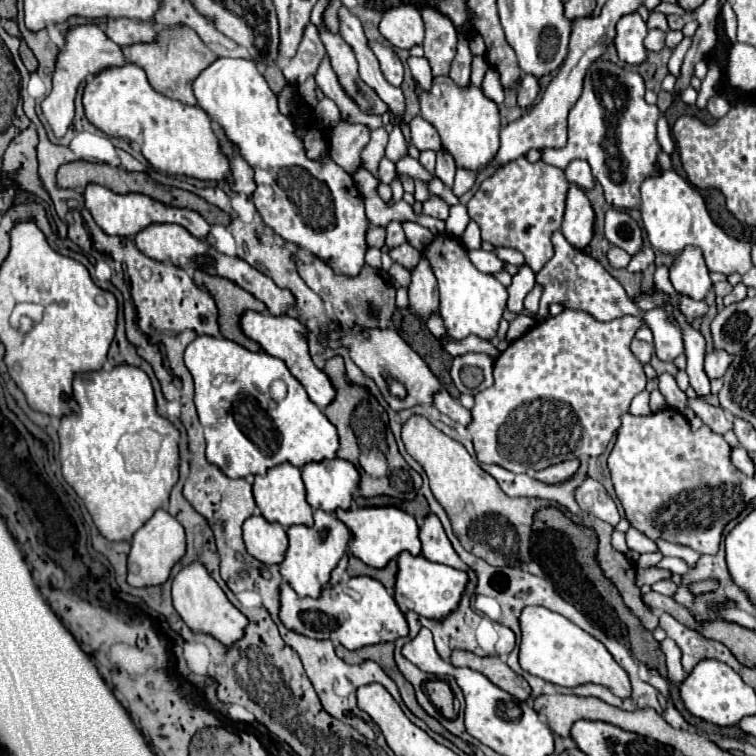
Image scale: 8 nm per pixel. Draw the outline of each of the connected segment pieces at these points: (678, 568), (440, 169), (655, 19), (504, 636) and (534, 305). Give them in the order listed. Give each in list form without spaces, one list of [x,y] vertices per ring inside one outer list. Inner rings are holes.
[[[665,556],[655,568],[663,568],[663,570],[669,570],[671,574],[685,574],[687,572],[687,564],[681,560],[681,558],[669,558]]]
[[[439,150],[439,152],[437,152],[437,168],[435,168],[435,174],[437,174],[447,186],[453,184],[455,168],[457,168],[457,166],[455,166],[453,156],[451,156],[447,150]]]
[[[651,12],[651,14],[649,14],[649,20],[647,20],[647,28],[649,28],[649,30],[659,28],[659,30],[667,32],[667,18],[665,18],[665,14],[655,14],[655,12]]]
[[[497,624],[497,634],[499,634],[499,640],[497,640],[497,656],[501,658],[501,660],[507,660],[507,656],[509,656],[509,652],[515,648],[515,634],[509,630],[509,628],[505,628],[505,626],[501,626],[501,624]]]
[[[535,284],[533,290],[527,294],[527,298],[525,298],[525,308],[531,312],[531,314],[537,314],[537,310],[539,310],[539,302],[542,295],[543,289],[539,284]]]

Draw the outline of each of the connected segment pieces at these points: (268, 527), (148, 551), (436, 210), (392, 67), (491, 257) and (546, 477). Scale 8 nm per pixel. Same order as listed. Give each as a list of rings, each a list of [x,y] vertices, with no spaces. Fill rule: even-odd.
[[[253,514],[243,522],[243,540],[247,552],[263,564],[283,562],[287,550],[287,534],[281,524],[267,522],[261,514]]]
[[[157,510],[133,536],[131,554],[129,554],[129,574],[127,584],[135,588],[161,586],[169,580],[171,568],[185,556],[185,530],[183,526],[167,512]]]
[[[429,196],[429,198],[423,202],[423,214],[429,214],[429,216],[433,216],[433,218],[445,220],[447,214],[449,214],[449,206],[447,206],[441,198]]]
[[[369,42],[369,46],[377,54],[377,60],[381,64],[381,72],[385,74],[387,82],[393,84],[393,86],[401,86],[401,82],[403,82],[403,66],[401,66],[397,54],[393,52],[393,48],[383,46],[379,42]]]
[[[467,250],[467,256],[469,256],[469,260],[475,264],[475,268],[477,268],[479,272],[493,274],[493,272],[503,270],[503,262],[501,262],[493,252],[485,252],[485,250]]]
[[[569,460],[569,462],[561,462],[545,470],[539,470],[535,472],[533,478],[543,484],[561,484],[561,482],[571,480],[577,474],[577,470],[579,470],[579,460]]]

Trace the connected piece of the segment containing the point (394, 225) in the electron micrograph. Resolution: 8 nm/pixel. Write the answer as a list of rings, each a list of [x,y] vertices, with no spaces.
[[[389,222],[385,226],[385,246],[393,248],[393,246],[399,246],[405,242],[405,234],[403,234],[403,228],[399,222]]]

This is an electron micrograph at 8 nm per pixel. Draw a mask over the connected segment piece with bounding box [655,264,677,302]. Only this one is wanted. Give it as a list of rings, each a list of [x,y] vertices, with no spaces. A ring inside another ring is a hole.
[[[657,266],[657,270],[655,270],[655,286],[659,288],[659,290],[663,290],[663,292],[667,292],[669,296],[671,296],[671,302],[677,302],[677,290],[673,288],[673,284],[669,282],[669,270],[667,270],[667,266]]]

